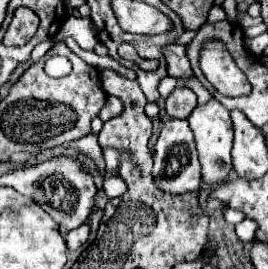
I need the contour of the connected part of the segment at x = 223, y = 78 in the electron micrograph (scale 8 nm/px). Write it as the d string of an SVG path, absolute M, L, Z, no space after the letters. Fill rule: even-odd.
M211 38L203 44L199 66L205 74L205 78L225 96L231 94L249 94L251 86L245 74L237 68L231 54L227 52L225 44L221 40Z

